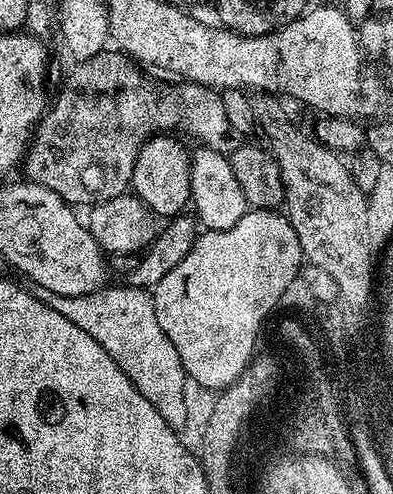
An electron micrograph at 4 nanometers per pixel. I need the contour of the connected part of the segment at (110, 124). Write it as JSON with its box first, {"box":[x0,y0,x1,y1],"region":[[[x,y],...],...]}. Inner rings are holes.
{"box":[21,49,245,205],"region":[[[104,49],[98,55],[89,57],[83,62],[76,62],[73,67],[75,68],[67,75],[67,83],[71,87],[61,88],[59,96],[57,96],[56,99],[54,96],[49,110],[44,114],[39,126],[35,128],[34,135],[31,136],[31,142],[21,164],[22,170],[27,170],[26,178],[30,180],[30,182],[40,183],[40,185],[45,186],[46,189],[52,190],[55,194],[59,194],[67,204],[78,205],[77,203],[87,203],[86,205],[94,205],[101,201],[109,201],[118,195],[128,194],[131,186],[131,178],[133,177],[133,165],[137,165],[137,153],[141,149],[141,145],[147,142],[147,140],[156,133],[179,133],[175,131],[184,131],[185,134],[192,135],[193,138],[199,139],[195,141],[198,141],[202,146],[213,149],[217,153],[221,153],[228,157],[230,157],[238,147],[244,146],[245,137],[241,133],[237,133],[236,127],[229,122],[229,117],[225,114],[223,96],[218,90],[208,89],[201,86],[199,83],[189,83],[186,81],[176,82],[176,87],[170,87],[167,83],[163,83],[158,87],[157,84],[150,83],[150,81],[139,72],[142,70],[140,70],[128,56],[115,49]]]}

